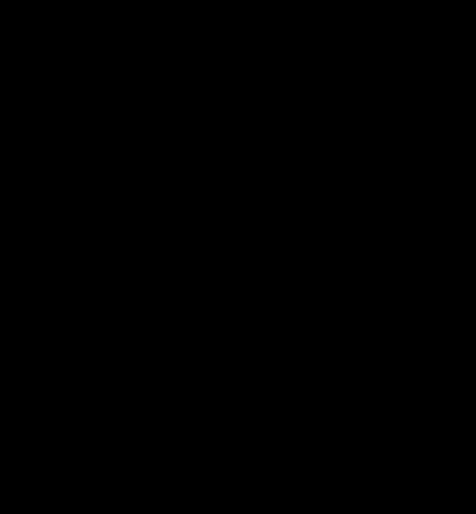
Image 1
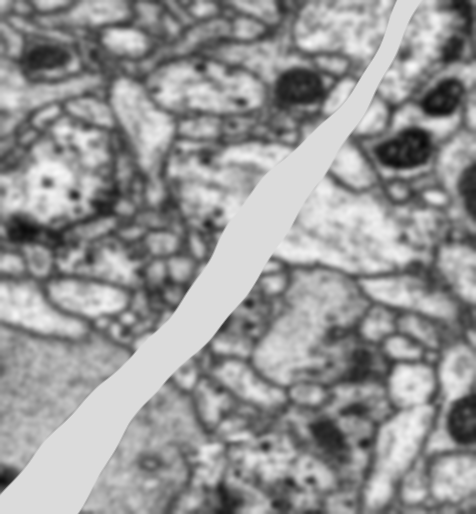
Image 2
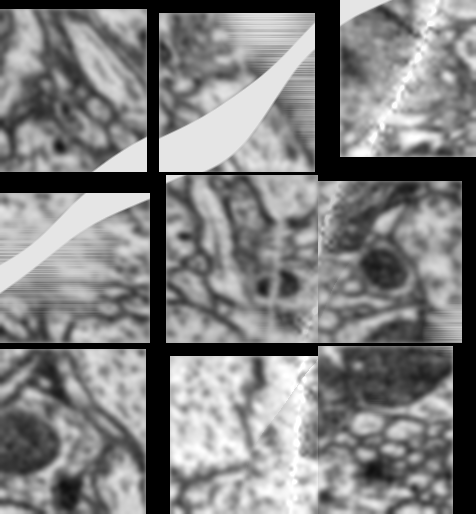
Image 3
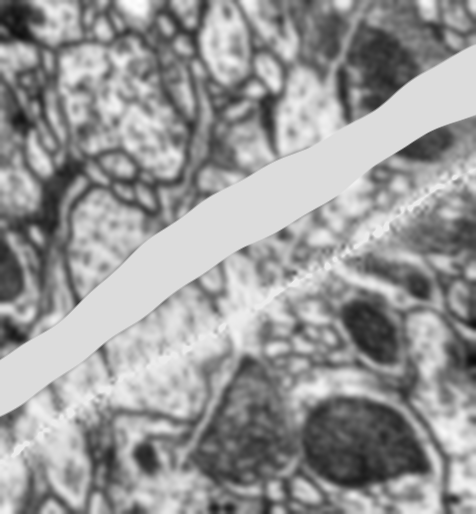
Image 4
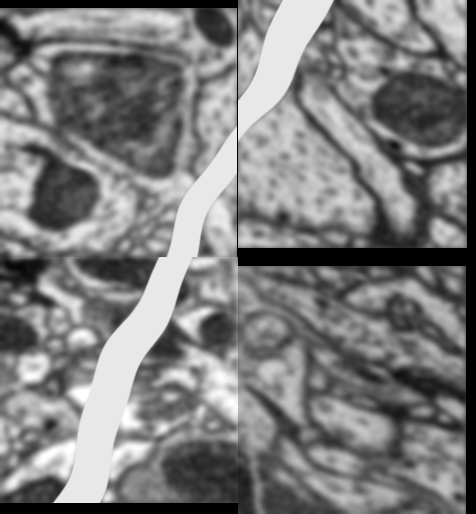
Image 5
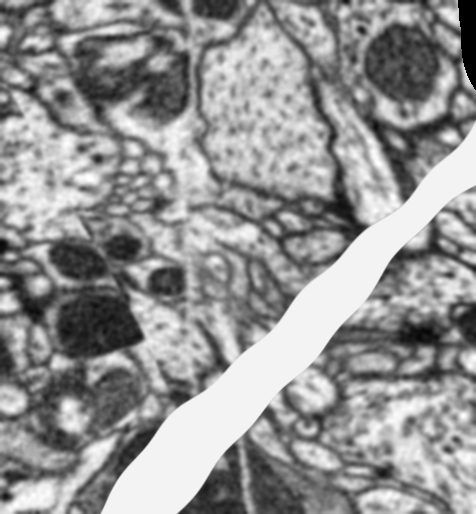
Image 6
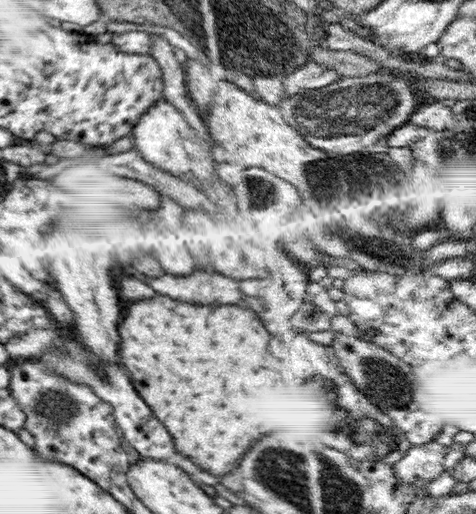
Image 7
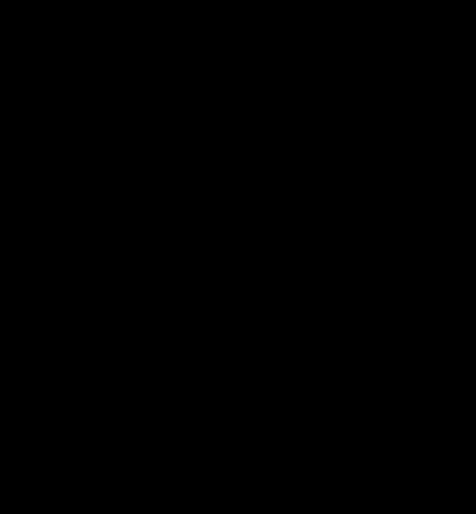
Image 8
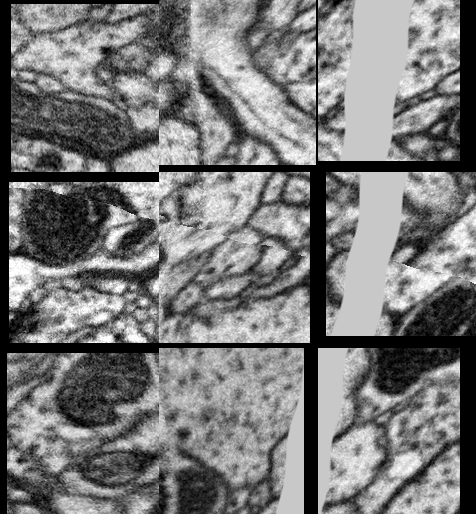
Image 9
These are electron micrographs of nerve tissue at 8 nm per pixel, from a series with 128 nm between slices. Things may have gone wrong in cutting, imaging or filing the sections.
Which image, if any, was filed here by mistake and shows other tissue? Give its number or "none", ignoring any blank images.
2

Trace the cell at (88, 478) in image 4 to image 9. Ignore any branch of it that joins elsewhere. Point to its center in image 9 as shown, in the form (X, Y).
(340, 471)

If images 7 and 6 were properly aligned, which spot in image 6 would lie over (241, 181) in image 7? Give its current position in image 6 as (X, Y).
(185, 293)

